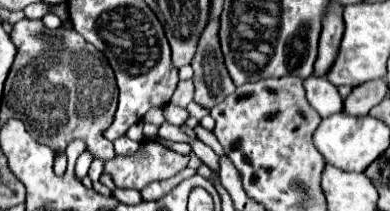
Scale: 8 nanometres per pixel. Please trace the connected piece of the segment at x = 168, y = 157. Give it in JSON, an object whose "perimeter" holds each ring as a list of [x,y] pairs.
{"perimeter":[[[144,140],[132,156],[116,156],[106,160],[104,172],[112,174],[118,188],[142,190],[154,180],[176,176],[188,164],[188,156],[164,148],[160,142]]]}

